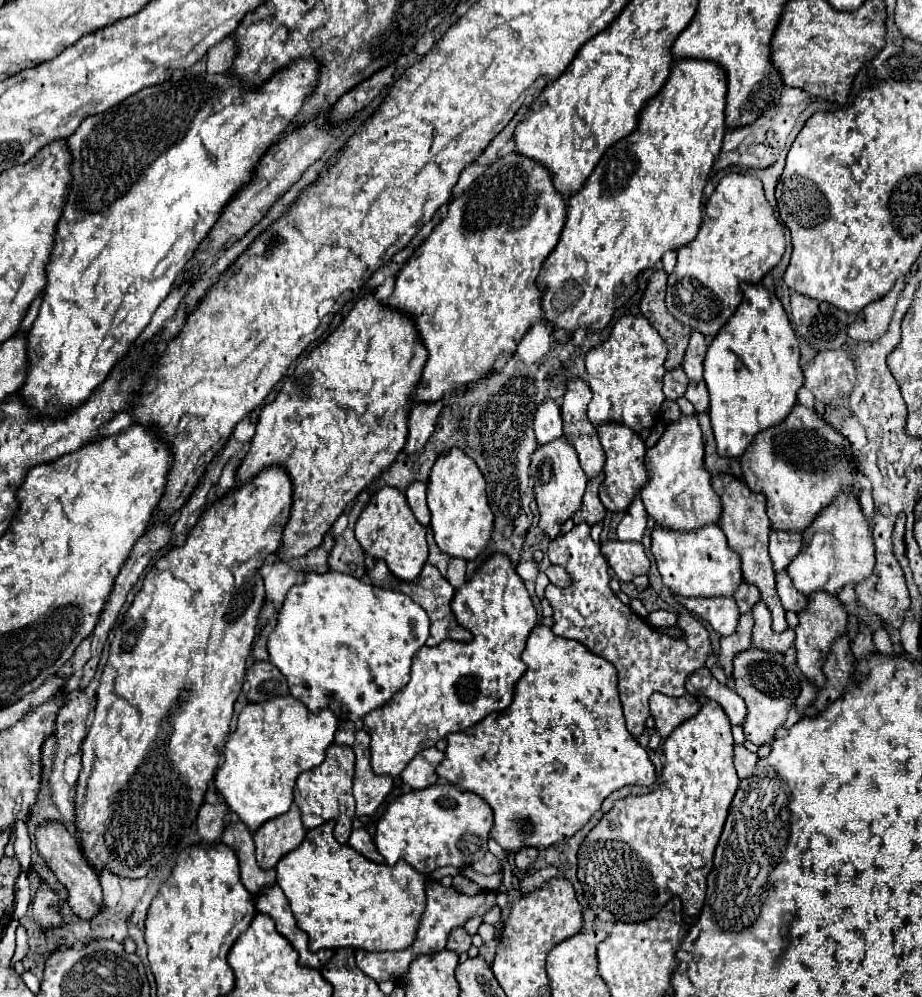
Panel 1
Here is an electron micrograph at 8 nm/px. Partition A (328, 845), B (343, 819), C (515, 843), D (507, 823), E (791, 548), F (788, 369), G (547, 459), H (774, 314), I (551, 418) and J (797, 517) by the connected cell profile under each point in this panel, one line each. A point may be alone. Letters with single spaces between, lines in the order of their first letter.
A
B
C D
E
F H
G
I
J

